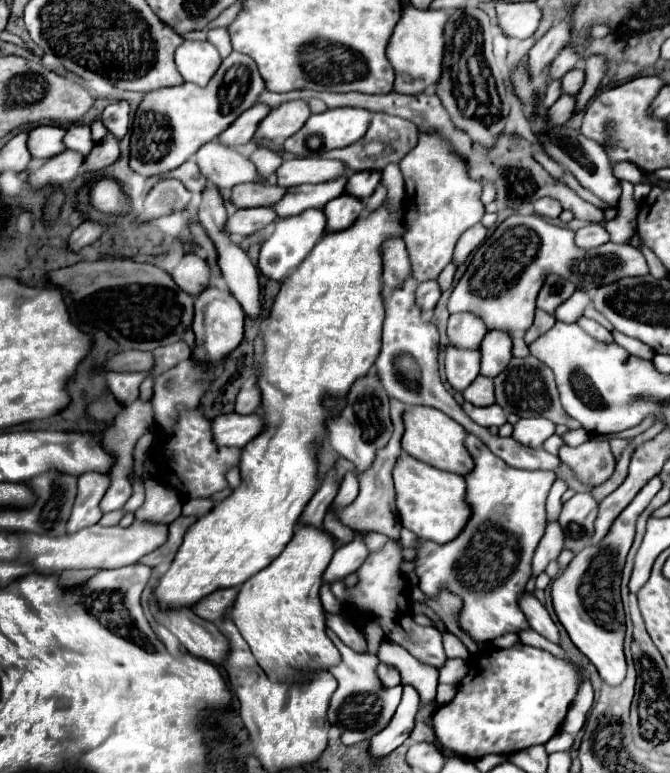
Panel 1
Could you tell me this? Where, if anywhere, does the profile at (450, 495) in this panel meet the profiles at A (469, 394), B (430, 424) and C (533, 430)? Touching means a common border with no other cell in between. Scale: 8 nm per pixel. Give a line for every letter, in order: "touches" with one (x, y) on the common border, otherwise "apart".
A: apart
B: touches (432, 465)
C: apart

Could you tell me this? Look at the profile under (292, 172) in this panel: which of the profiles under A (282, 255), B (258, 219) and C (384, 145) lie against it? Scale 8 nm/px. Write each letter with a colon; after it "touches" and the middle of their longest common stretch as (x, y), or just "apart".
A: apart
B: apart
C: touches (336, 160)

